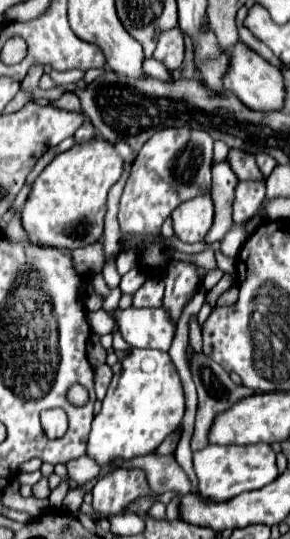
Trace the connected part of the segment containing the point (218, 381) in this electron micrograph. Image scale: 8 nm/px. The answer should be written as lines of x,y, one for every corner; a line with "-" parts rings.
192,353
190,355
190,369
192,369
192,379
194,379
194,385
198,389
198,415
196,415
196,429
194,429
194,435
192,435
192,451
200,451
208,445
208,429
212,425
212,419
216,413
228,409
230,405
234,405
238,399
246,397
246,395
252,395
254,391
248,389
248,387
238,387
232,383
230,375
216,363
216,361
210,361
210,357
206,357
204,353

